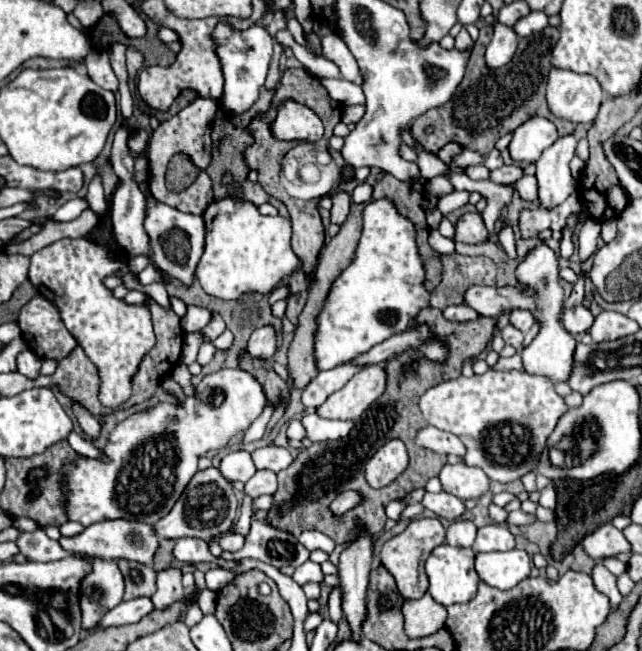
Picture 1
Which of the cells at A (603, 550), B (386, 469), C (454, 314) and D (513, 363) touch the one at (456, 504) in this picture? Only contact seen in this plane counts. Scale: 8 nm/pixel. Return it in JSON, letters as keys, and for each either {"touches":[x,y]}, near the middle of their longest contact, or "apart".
{"A":"apart","B":"apart","C":"apart","D":"apart"}

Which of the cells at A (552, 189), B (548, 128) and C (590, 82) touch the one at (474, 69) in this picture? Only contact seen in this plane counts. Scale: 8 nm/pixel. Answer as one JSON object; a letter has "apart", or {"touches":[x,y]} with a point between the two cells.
{"A":{"touches":[566,135]},"B":{"touches":[540,116]},"C":{"touches":[555,116]}}

